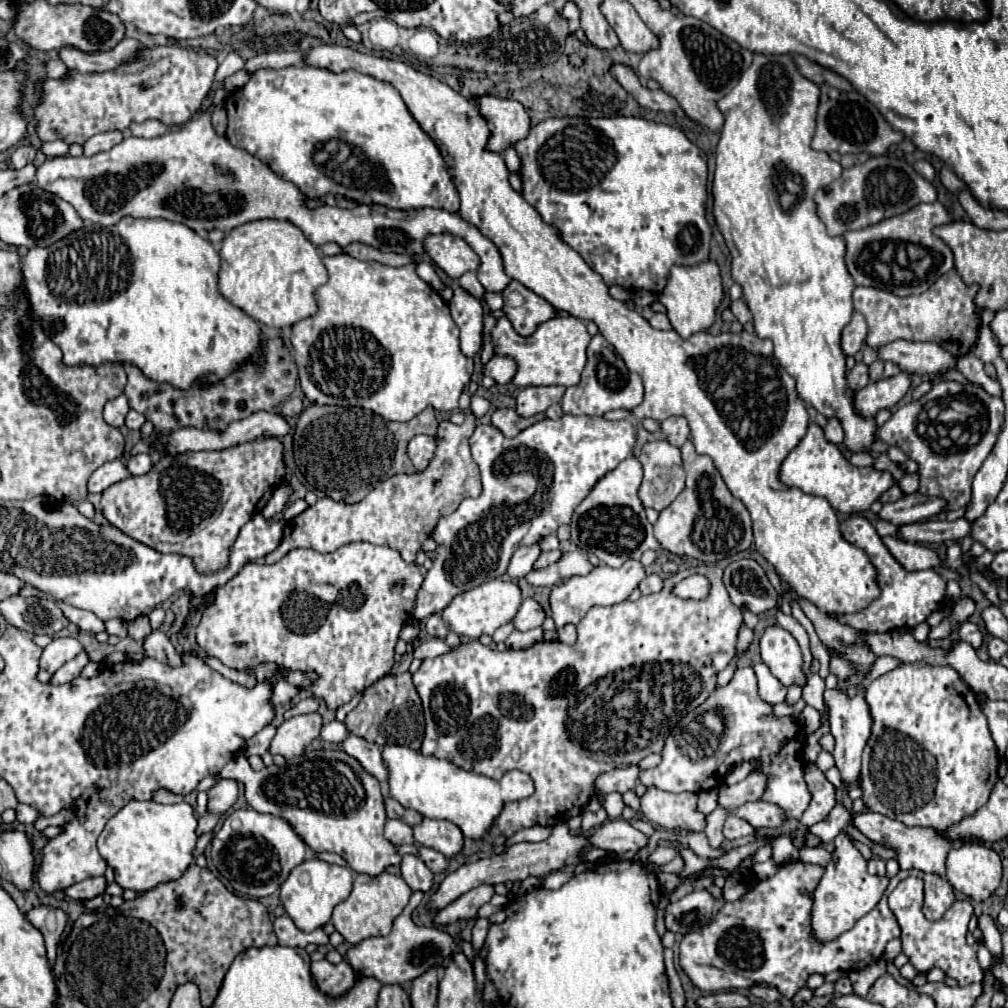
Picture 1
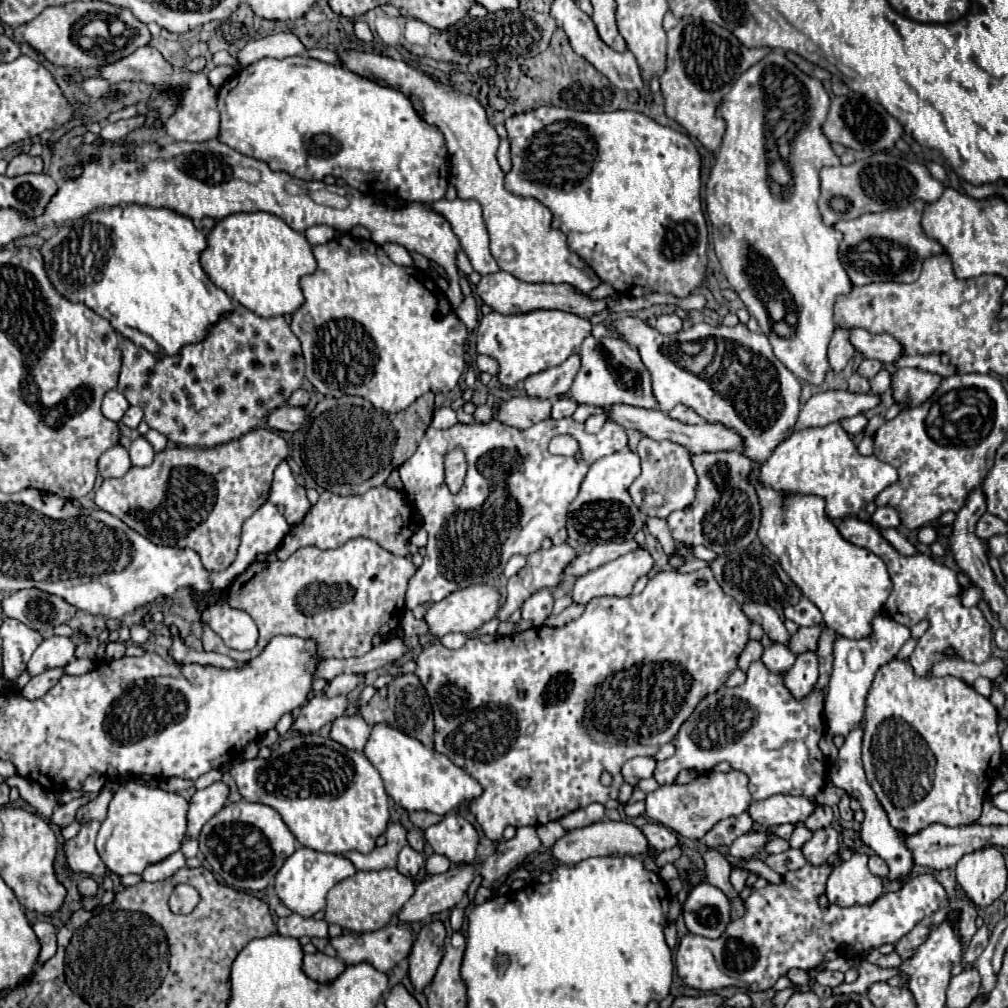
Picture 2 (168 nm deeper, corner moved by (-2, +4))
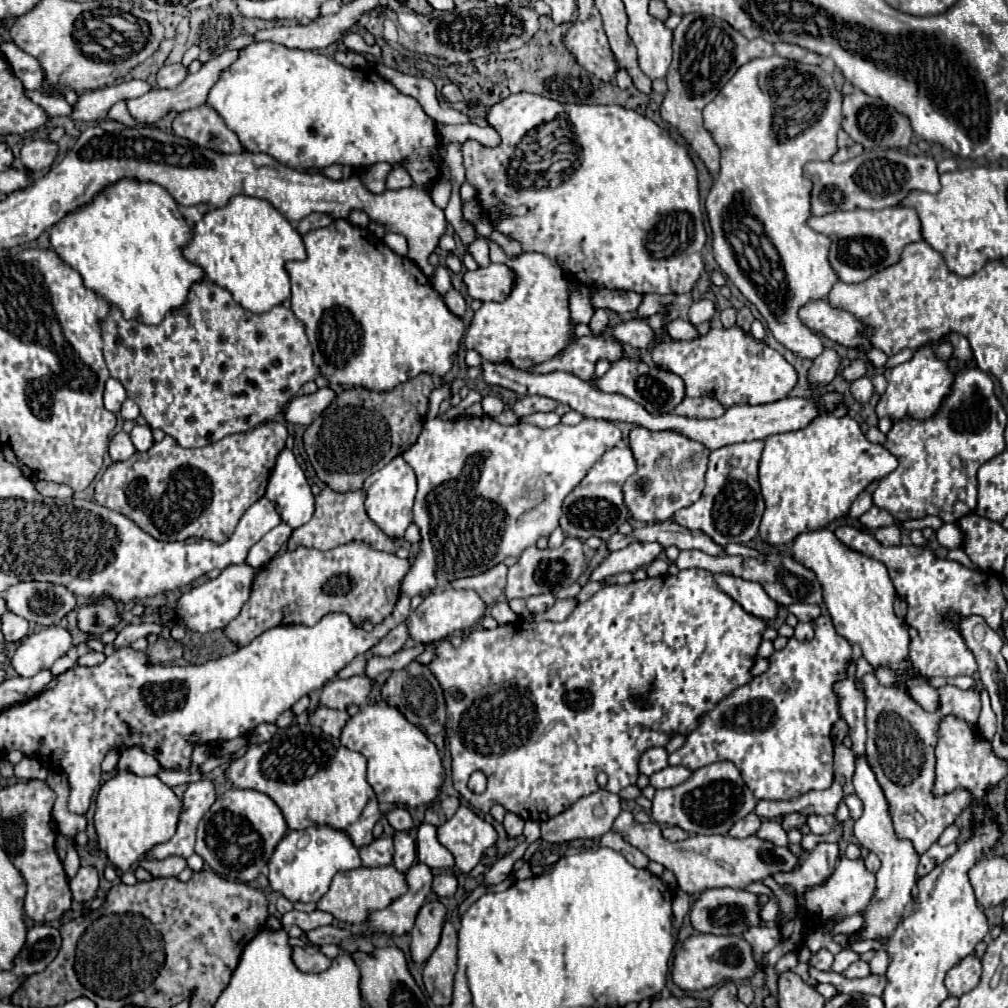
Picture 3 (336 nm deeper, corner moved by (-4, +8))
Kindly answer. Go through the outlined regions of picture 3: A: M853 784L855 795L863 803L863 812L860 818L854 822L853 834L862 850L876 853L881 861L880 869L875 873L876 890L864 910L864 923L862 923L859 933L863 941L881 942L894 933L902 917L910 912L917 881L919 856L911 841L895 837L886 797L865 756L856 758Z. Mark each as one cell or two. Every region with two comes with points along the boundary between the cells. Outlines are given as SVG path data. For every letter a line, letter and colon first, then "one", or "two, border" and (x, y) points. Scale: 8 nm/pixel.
A: one

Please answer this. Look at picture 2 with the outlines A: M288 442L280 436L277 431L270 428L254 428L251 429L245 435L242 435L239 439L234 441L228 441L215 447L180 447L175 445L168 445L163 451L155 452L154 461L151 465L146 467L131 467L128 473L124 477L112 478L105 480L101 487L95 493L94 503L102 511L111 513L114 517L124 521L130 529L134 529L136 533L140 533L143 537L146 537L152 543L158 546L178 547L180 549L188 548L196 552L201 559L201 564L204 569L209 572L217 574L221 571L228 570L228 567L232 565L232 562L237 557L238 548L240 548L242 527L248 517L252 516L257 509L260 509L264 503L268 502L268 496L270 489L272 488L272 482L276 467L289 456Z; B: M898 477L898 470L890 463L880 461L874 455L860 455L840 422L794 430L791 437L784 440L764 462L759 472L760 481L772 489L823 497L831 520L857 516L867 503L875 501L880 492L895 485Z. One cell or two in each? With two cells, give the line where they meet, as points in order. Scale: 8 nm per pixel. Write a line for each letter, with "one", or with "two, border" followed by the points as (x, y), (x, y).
A: one
B: one

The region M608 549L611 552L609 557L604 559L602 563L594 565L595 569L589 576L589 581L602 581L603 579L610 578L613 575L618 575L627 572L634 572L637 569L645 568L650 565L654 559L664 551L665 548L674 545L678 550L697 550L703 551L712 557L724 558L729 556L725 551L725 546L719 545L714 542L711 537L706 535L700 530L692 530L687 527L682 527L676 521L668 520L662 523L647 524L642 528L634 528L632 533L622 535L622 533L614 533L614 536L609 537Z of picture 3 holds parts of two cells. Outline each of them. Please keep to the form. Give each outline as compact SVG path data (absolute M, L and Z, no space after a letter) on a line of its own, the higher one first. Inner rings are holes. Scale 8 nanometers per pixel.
M668 520L662 523L647 524L642 528L634 528L632 533L622 535L622 533L614 533L614 536L609 537L608 549L610 552L625 549L626 546L634 541L642 542L658 542L664 548L671 545L677 547L678 550L697 550L703 551L712 557L724 558L729 556L725 551L725 546L714 542L711 537L700 530L692 530L687 527L682 527L676 521Z
M634 541L625 549L611 552L602 563L594 565L595 569L589 576L589 581L602 581L613 575L634 572L641 567L645 568L659 557L664 549L663 545L656 541Z

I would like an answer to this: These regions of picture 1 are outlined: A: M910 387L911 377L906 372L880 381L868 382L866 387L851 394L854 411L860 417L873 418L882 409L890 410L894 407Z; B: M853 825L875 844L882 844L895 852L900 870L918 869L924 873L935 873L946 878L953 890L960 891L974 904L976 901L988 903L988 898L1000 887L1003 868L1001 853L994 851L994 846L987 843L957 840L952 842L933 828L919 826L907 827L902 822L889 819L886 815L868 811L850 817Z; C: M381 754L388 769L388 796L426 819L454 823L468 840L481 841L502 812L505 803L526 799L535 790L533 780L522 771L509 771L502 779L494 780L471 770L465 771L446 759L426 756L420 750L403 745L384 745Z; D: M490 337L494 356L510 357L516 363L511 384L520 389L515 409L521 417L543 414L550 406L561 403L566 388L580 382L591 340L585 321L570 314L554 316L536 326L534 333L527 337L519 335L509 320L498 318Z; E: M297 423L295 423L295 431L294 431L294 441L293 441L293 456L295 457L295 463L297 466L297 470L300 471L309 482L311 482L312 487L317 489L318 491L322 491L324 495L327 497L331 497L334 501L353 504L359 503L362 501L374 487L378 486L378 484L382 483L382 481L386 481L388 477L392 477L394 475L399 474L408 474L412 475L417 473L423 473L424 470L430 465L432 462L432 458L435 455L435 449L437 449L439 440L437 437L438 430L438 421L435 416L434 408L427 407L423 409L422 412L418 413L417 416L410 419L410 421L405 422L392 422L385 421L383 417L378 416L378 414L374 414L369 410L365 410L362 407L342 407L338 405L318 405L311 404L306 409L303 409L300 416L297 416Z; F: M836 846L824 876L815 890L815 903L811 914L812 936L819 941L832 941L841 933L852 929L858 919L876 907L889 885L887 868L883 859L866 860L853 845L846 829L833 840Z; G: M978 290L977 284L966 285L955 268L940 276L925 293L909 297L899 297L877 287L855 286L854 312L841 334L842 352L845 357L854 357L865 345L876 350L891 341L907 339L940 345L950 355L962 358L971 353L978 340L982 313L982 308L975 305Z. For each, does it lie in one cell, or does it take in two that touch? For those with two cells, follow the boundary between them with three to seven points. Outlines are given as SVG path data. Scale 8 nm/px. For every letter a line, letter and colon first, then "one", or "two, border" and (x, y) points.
A: one
B: two, border (965, 843), (952, 848), (947, 853), (945, 877)
C: one
D: two, border (565, 388), (561, 384), (550, 384), (528, 385), (520, 389)
E: two, border (436, 436), (425, 433), (417, 434), (406, 445), (406, 452), (415, 471)
F: two, border (867, 861), (866, 870), (868, 872), (884, 876)
G: two, border (854, 312), (859, 312), (865, 320), (867, 329), (864, 339), (865, 344)

